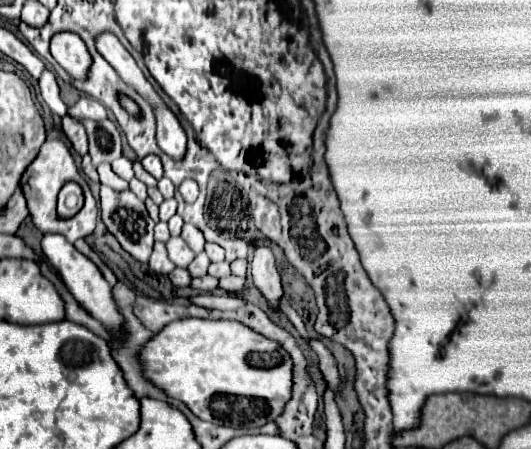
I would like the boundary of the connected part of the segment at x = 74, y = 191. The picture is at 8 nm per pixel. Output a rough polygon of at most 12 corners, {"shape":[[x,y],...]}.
{"shape":[[76,182],[58,194],[57,213],[62,219],[80,211],[84,198]]}

